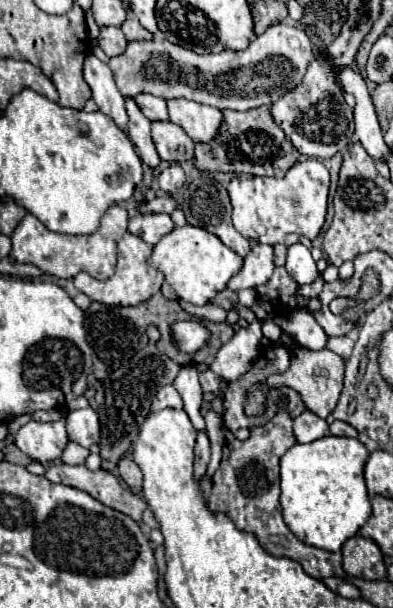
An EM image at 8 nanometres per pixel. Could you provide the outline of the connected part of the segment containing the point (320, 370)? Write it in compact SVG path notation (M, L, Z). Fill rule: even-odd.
M297 347L291 353L291 365L289 365L289 369L285 373L271 375L265 385L255 385L249 391L249 397L247 397L247 415L257 415L257 413L263 411L265 389L287 385L287 387L295 389L301 395L301 399L305 401L305 407L309 411L313 411L315 415L319 415L321 419L325 419L335 409L335 405L339 401L339 393L343 389L343 371L345 371L345 363L343 363L343 359L337 353L333 353L329 349L311 351L311 349L305 349L305 347Z

